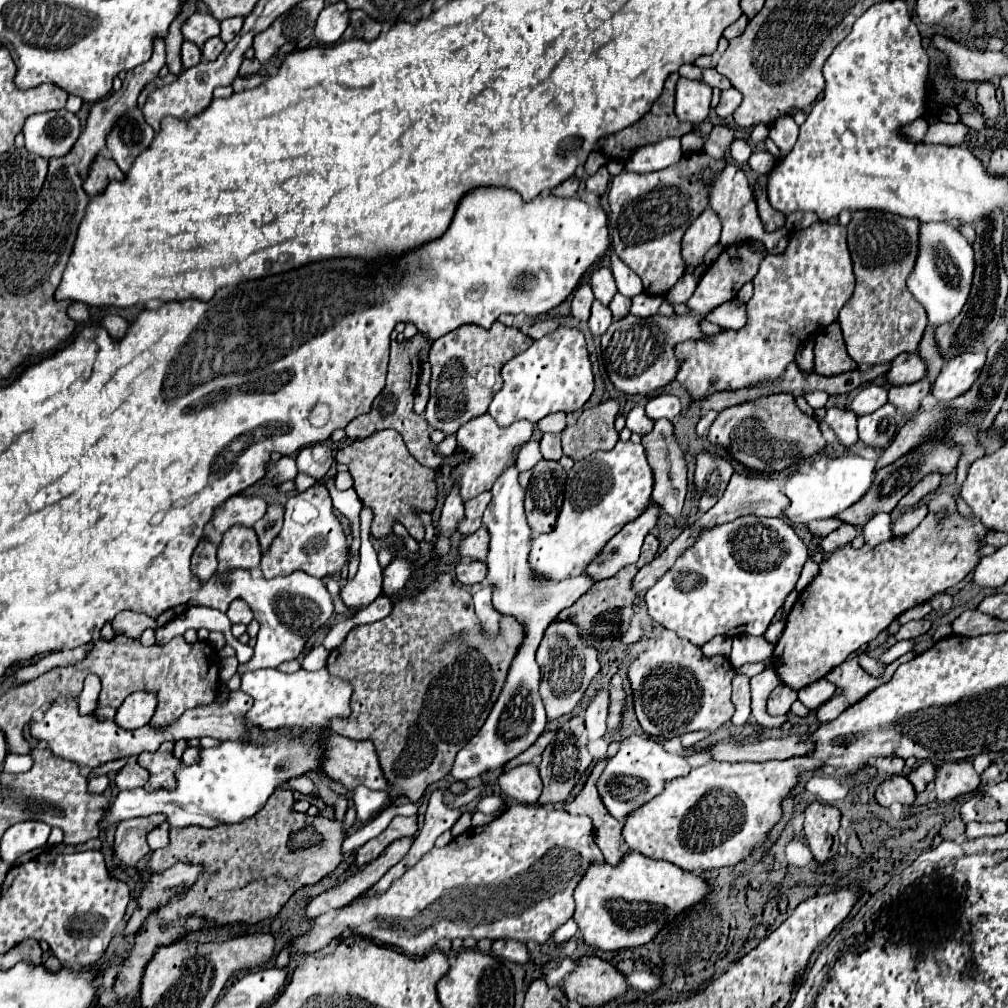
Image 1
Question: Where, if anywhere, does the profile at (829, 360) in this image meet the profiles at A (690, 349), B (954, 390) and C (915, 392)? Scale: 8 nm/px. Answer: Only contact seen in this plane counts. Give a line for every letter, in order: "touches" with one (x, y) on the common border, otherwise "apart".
A: touches (822, 328)
B: apart
C: apart

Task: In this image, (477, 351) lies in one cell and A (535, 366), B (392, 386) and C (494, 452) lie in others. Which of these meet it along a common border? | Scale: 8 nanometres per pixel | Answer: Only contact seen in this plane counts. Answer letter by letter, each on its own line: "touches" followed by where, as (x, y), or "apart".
A: touches (501, 375)
B: touches (426, 420)
C: touches (470, 420)

